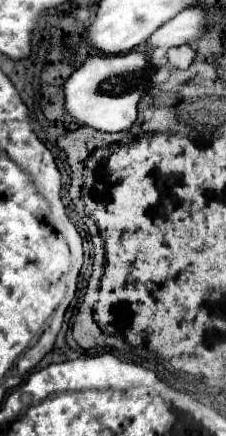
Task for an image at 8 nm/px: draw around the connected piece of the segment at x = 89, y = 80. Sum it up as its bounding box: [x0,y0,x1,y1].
[63,51,167,133]

